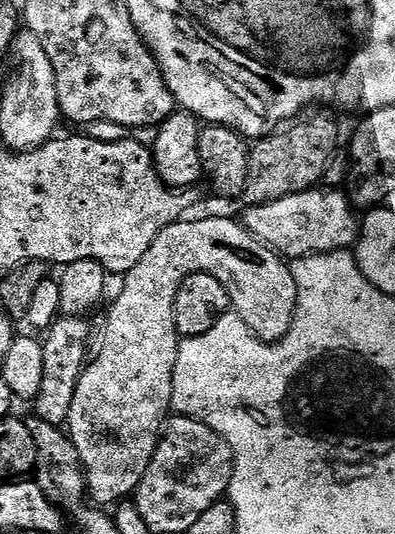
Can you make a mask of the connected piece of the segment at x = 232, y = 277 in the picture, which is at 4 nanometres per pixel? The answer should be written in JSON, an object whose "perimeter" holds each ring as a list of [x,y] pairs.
{"perimeter":[[[200,218],[197,222],[188,222],[189,220],[181,220],[174,223],[173,226],[167,226],[165,230],[158,236],[158,240],[154,240],[154,244],[150,244],[150,249],[146,251],[146,256],[142,256],[142,260],[138,260],[138,264],[134,264],[134,268],[130,268],[128,274],[123,275],[120,286],[120,295],[112,302],[112,307],[106,310],[108,319],[106,320],[106,336],[98,343],[97,352],[94,357],[85,365],[84,371],[80,374],[78,380],[78,388],[74,392],[74,404],[70,404],[70,416],[66,423],[66,433],[72,439],[72,443],[78,448],[78,456],[84,465],[84,481],[86,483],[86,494],[93,503],[108,504],[104,502],[116,502],[119,498],[135,495],[137,488],[140,487],[140,481],[144,478],[146,468],[150,464],[150,460],[154,456],[156,446],[160,443],[162,431],[165,429],[166,423],[170,417],[172,410],[172,381],[174,380],[174,364],[176,363],[176,348],[178,345],[178,335],[176,325],[174,324],[174,300],[178,296],[178,288],[182,284],[182,280],[186,280],[186,276],[191,274],[214,274],[218,280],[222,280],[222,284],[226,288],[226,292],[232,301],[232,310],[242,319],[252,330],[256,337],[264,342],[280,342],[290,332],[290,328],[294,324],[294,316],[296,315],[296,301],[298,300],[298,288],[296,281],[292,275],[292,267],[281,255],[275,250],[259,242],[249,230],[239,221],[231,222],[228,218]]]}

